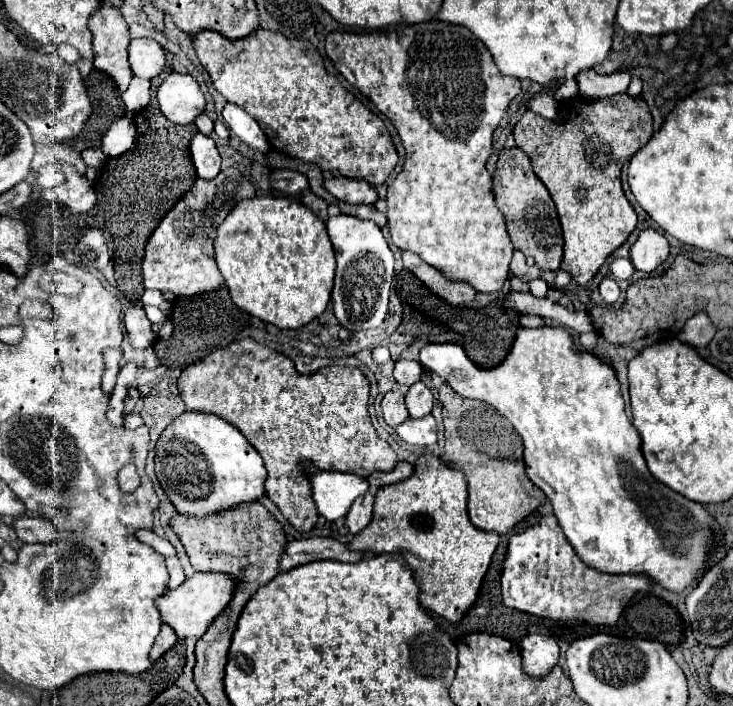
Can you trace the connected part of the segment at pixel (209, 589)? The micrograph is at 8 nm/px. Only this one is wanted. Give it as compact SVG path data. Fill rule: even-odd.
M195 573L191 579L185 579L177 589L171 589L157 597L157 609L161 613L161 621L169 625L179 639L195 637L199 639L209 623L225 609L225 603L233 597L233 579L217 573Z

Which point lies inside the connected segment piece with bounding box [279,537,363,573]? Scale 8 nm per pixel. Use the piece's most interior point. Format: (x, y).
(299, 551)

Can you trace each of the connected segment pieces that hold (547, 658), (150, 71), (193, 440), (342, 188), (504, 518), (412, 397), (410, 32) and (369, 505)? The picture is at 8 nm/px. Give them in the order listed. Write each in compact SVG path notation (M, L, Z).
M527 635L521 641L523 667L527 675L547 675L559 661L559 645L547 635Z
M151 37L131 39L131 43L129 43L129 63L131 63L131 71L133 71L135 77L153 79L163 71L165 51Z
M185 411L169 427L165 427L165 431L161 433L161 437L157 441L155 451L157 451L155 475L157 475L163 491L175 505L177 513L181 513L181 515L205 519L205 517L211 517L211 515L217 515L223 511L231 511L239 505L255 503L265 495L263 483L267 479L267 471L265 471L261 455L251 447L251 443L247 443L247 439L241 435L241 431L237 431L231 423L227 423L215 415Z
M333 177L333 179L325 179L323 187L337 197L339 201L347 201L347 203L365 203L365 205L373 205L377 201L377 193L373 191L373 187L365 181L359 179L347 179L347 177Z
M449 385L439 389L439 401L443 405L445 427L443 461L449 463L449 467L457 467L467 479L467 511L471 523L481 531L507 535L515 523L523 521L545 501L545 493L525 475L523 441L519 433L505 417L495 413L491 405L477 399L465 399Z
M419 381L415 385L409 387L407 395L405 395L405 405L409 409L411 419L419 419L431 413L433 407L433 393Z
M437 19L427 21L427 23L419 23L419 25L407 25L407 35L393 33L393 41L391 41L391 37L387 33L329 33L325 49L327 49L327 57L333 61L337 71L353 87L357 87L365 97L369 97L369 101L383 115L387 115L391 119L391 123L395 125L395 129L397 129L397 133L401 137L403 147L405 147L405 165L403 165L401 173L395 177L395 181L387 189L387 225L389 225L393 245L397 245L399 249L409 249L409 251L417 253L423 261L427 261L429 265L441 269L447 275L447 279L457 279L457 281L471 283L479 293L501 291L503 283L509 277L509 261L513 257L513 245L511 245L511 239L509 239L507 229L505 229L505 217L495 205L493 191L489 191L489 187L493 187L493 177L485 169L485 163L487 163L487 159L489 159L489 155L493 151L493 131L497 129L499 121L503 119L505 111L509 109L511 99L521 91L521 81L515 79L515 77L501 75L501 71L493 63L493 57L491 57L489 49L467 27L437 21Z
M361 495L353 501L347 517L345 517L345 527L351 533L359 533L361 529L365 529L371 521L371 513L373 513L373 495Z

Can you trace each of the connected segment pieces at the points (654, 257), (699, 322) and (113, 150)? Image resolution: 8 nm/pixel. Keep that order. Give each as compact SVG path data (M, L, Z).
M645 229L639 233L639 239L631 245L631 261L637 271L651 273L669 257L669 251L669 241L661 233Z
M697 313L685 321L685 325L677 337L679 337L679 341L689 343L691 347L707 347L709 341L713 339L715 331L717 329L709 321L709 317L705 313Z
M129 117L117 119L103 135L101 149L107 157L119 157L129 151L135 143L135 123Z

